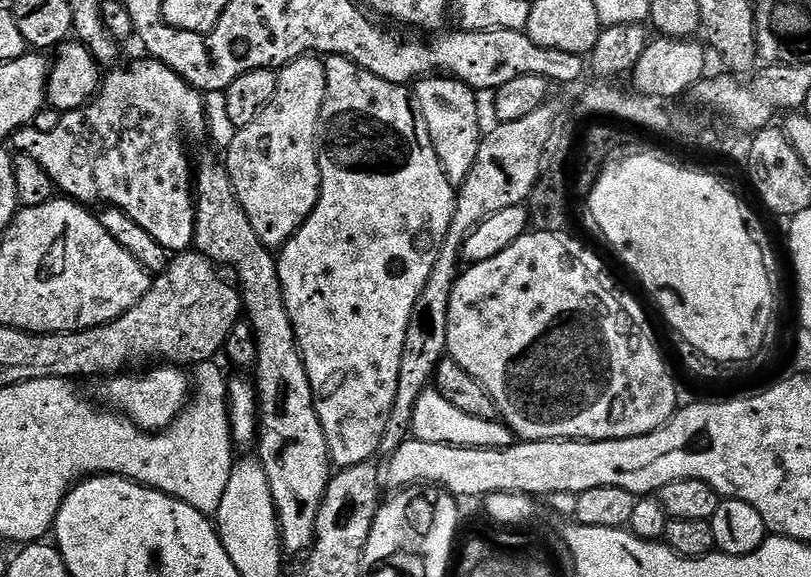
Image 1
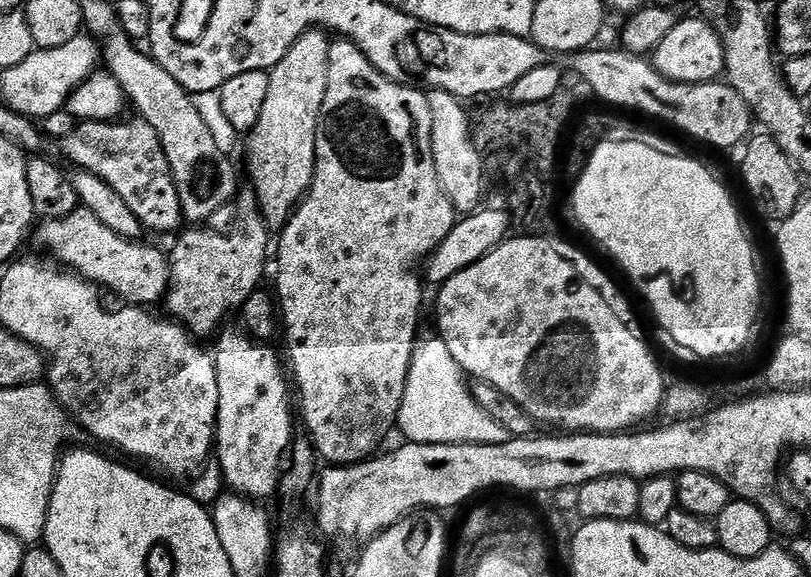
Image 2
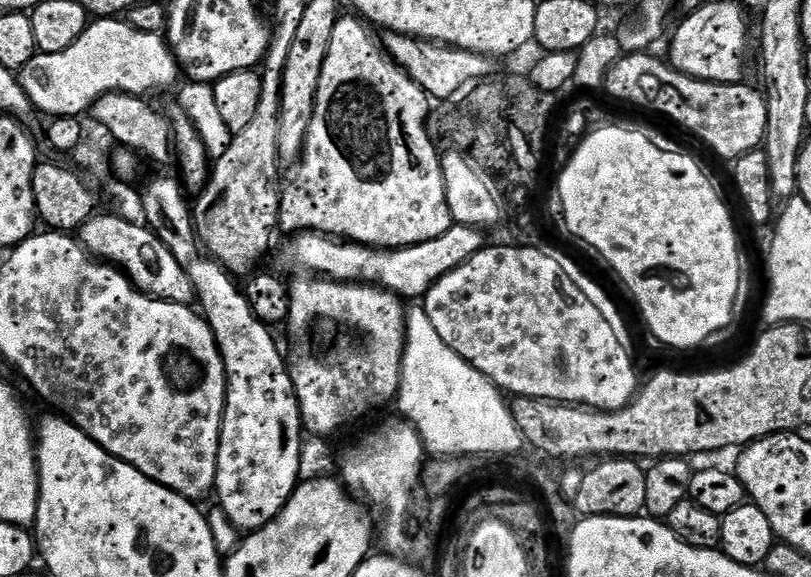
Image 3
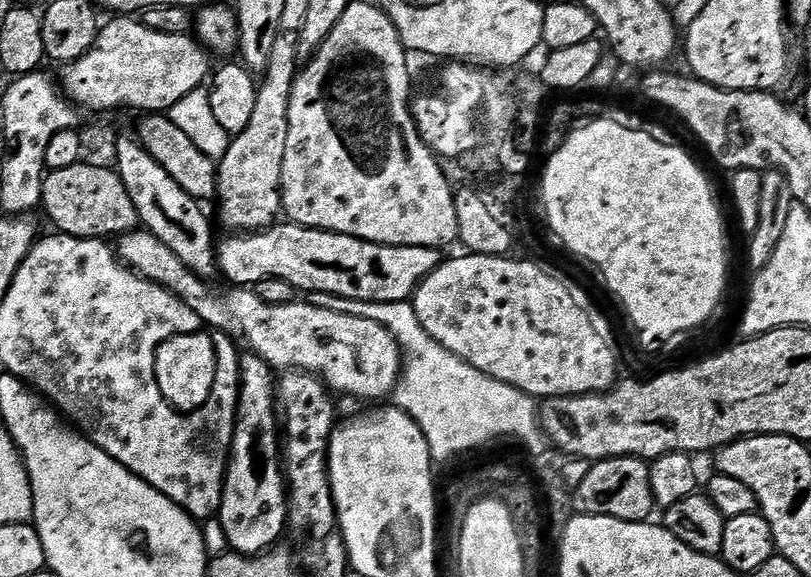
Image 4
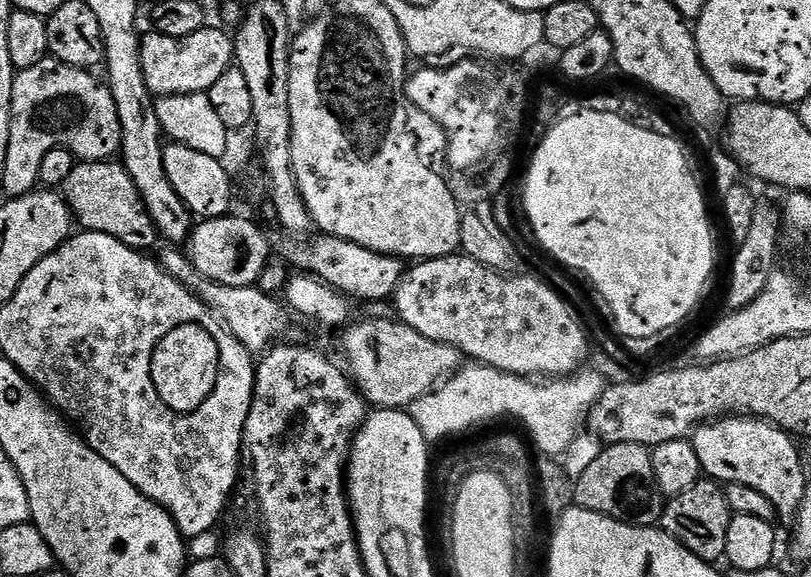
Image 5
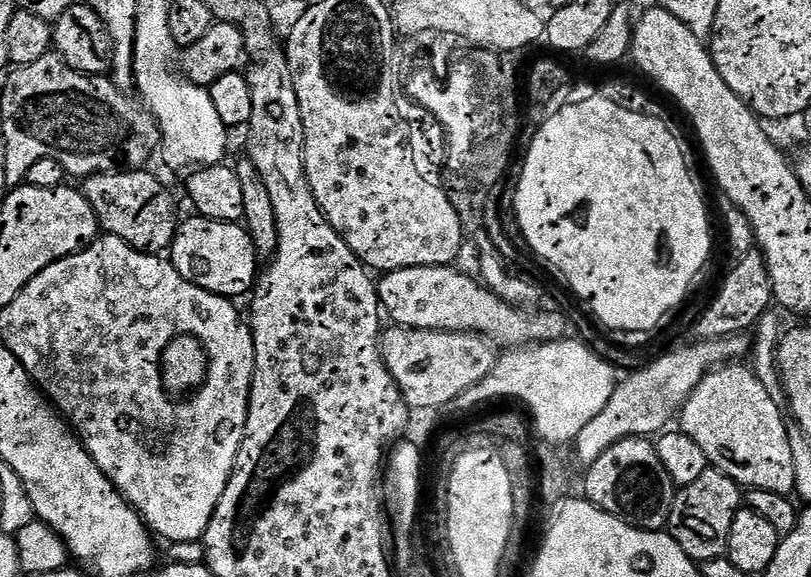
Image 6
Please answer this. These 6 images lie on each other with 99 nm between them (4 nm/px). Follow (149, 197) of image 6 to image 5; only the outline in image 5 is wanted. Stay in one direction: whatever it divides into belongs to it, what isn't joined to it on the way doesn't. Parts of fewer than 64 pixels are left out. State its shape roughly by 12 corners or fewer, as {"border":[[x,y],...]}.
{"border":[[80,162],[62,189],[72,219],[137,250],[156,223],[120,162]]}

